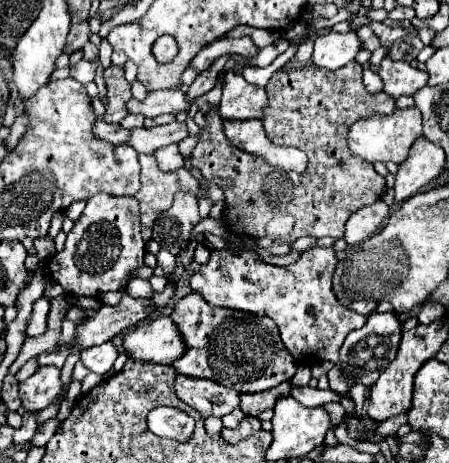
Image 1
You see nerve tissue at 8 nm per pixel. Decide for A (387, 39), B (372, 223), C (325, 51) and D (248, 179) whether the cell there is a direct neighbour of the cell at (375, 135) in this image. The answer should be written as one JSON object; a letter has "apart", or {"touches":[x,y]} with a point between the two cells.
{"A":"apart","B":"apart","C":"apart","D":{"touches":[370,117]}}

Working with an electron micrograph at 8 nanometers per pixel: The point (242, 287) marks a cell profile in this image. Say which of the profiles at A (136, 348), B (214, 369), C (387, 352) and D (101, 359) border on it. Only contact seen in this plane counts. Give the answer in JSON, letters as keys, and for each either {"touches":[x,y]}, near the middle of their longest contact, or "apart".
{"A":"apart","B":{"touches":[252,314]},"C":{"touches":[340,349]},"D":"apart"}

